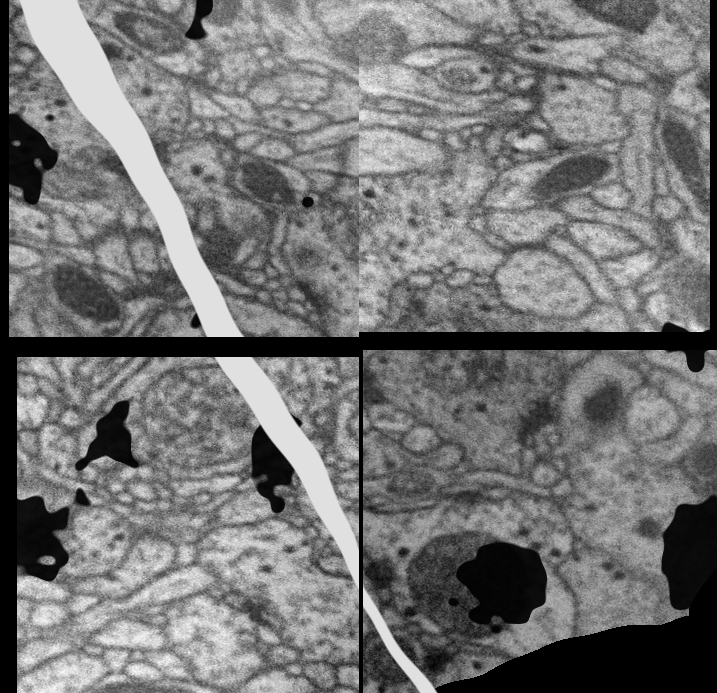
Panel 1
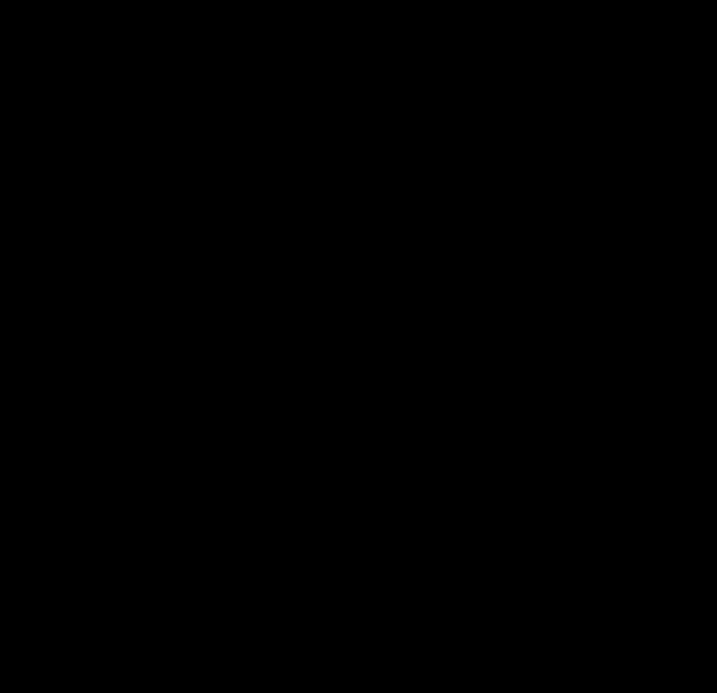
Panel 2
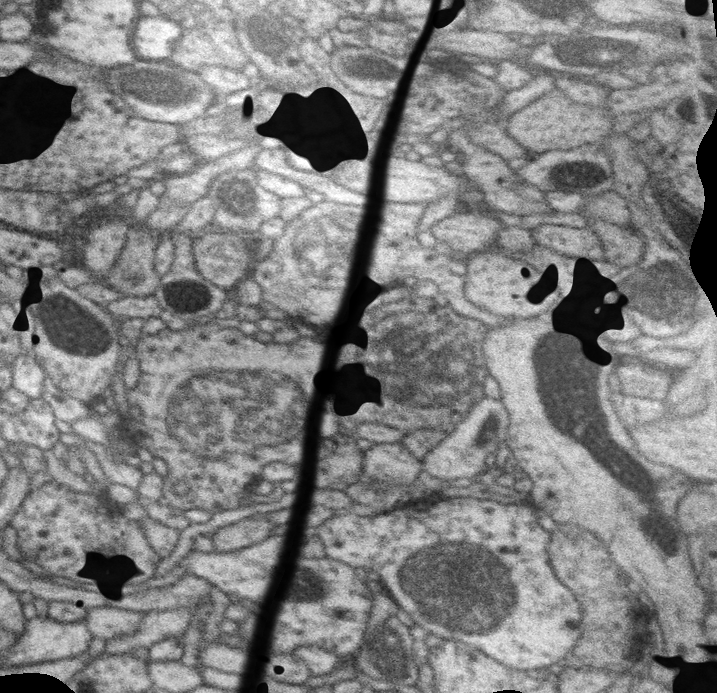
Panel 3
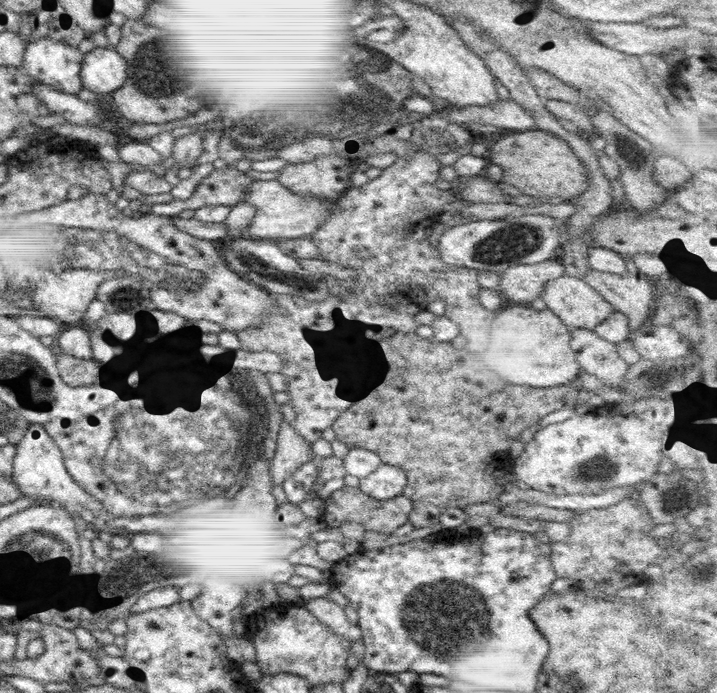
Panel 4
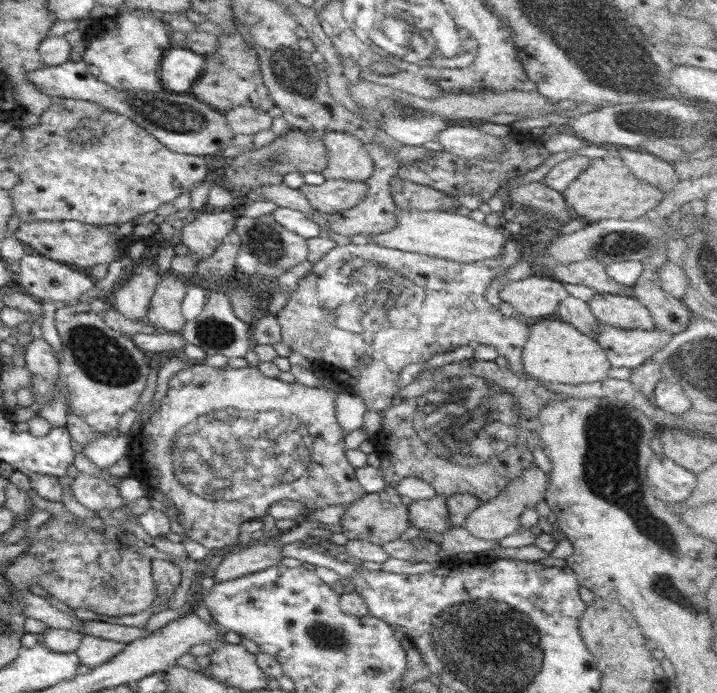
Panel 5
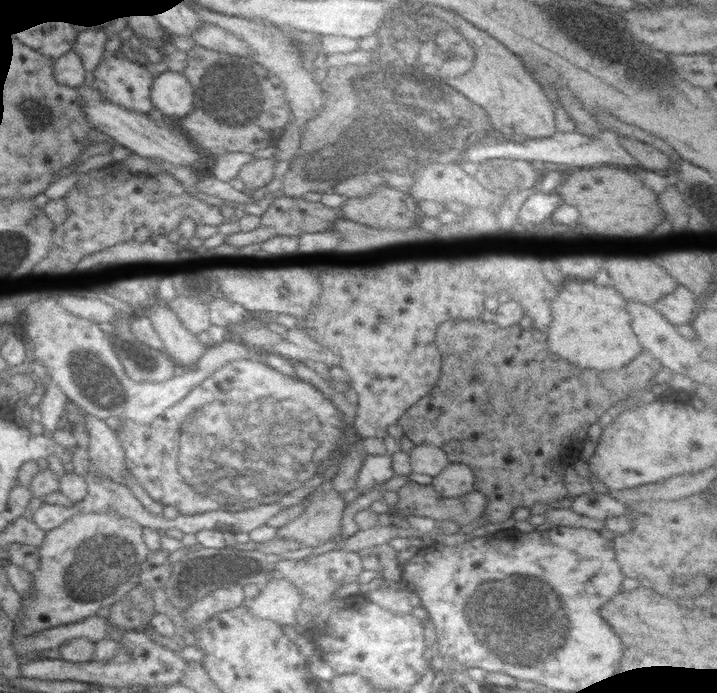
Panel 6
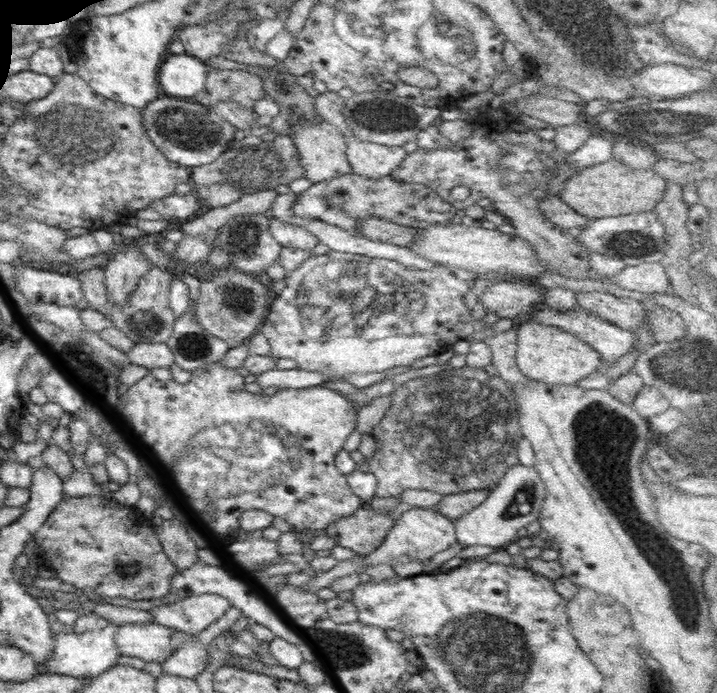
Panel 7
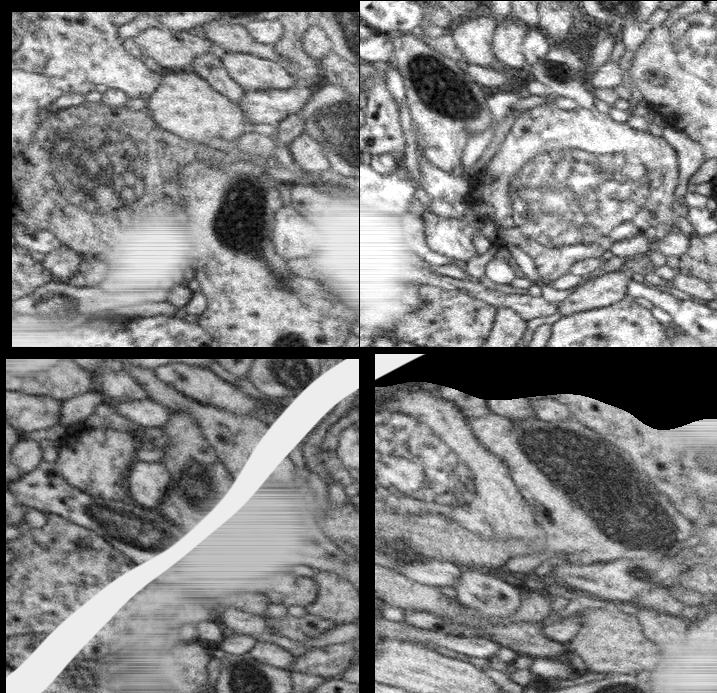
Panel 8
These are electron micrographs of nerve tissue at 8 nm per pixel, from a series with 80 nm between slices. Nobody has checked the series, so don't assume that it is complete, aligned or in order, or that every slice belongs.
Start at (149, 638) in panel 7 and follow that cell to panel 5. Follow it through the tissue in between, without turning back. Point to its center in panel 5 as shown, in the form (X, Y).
(93, 652)

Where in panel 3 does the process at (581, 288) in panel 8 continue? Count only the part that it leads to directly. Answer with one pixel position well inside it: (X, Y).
(228, 539)

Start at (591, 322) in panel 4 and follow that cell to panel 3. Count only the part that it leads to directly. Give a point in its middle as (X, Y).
(582, 244)

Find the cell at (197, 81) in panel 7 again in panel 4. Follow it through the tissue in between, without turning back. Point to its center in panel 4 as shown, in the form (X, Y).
(103, 70)

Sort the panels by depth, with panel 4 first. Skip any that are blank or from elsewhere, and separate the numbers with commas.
4, 6, 1, 8, 5, 3, 7

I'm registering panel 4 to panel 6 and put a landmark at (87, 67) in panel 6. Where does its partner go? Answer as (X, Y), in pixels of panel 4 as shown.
(22, 46)

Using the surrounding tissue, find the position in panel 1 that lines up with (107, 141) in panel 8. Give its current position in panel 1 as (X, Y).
(452, 317)

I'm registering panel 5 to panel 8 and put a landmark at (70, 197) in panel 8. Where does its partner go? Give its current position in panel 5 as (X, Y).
(440, 446)

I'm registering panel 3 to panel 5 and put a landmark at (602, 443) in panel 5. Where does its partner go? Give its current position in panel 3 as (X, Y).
(557, 375)

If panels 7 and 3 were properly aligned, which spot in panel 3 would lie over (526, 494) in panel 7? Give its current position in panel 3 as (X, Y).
(493, 423)

